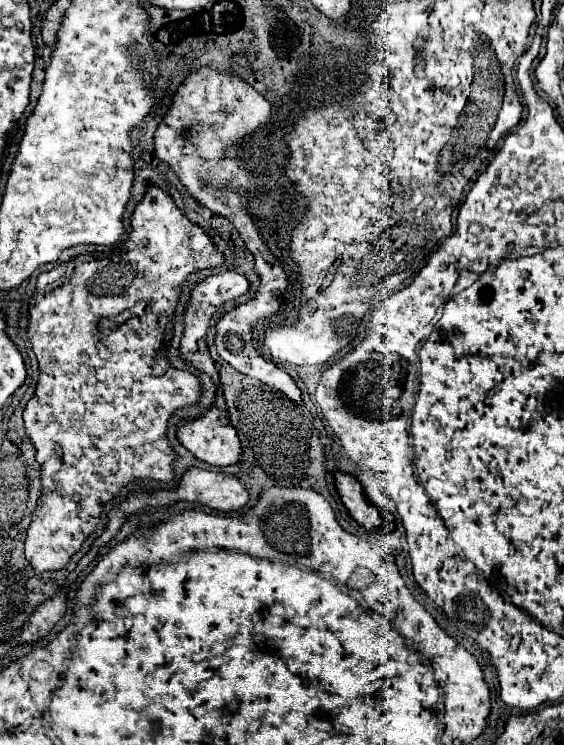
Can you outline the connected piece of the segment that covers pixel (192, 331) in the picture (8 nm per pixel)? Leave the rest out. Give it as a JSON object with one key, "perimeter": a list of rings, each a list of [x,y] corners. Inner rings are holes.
{"perimeter":[[[232,270],[224,272],[224,274],[216,274],[216,276],[210,276],[206,278],[204,282],[196,284],[192,288],[192,300],[186,308],[186,314],[184,314],[184,336],[182,336],[182,342],[180,342],[180,350],[182,350],[182,358],[192,362],[198,370],[206,372],[206,374],[216,374],[218,376],[218,370],[214,368],[214,362],[210,358],[210,352],[208,352],[208,344],[206,344],[206,336],[208,336],[208,326],[210,326],[210,318],[230,300],[234,298],[240,298],[242,294],[248,292],[248,280],[242,276],[242,274],[236,274]]]}

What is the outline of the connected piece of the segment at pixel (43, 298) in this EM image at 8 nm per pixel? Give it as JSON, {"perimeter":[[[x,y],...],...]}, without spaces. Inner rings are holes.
{"perimeter":[[[150,186],[146,196],[142,198],[142,202],[136,206],[134,216],[132,216],[132,232],[128,236],[128,240],[124,240],[116,250],[110,250],[108,256],[104,260],[98,262],[90,262],[90,266],[86,266],[88,270],[88,280],[84,276],[80,278],[64,278],[64,282],[58,286],[58,290],[50,290],[50,288],[40,288],[32,302],[30,302],[30,314],[28,314],[28,338],[32,344],[32,350],[38,358],[38,368],[40,368],[40,376],[38,376],[38,384],[36,384],[36,392],[34,396],[28,400],[26,410],[24,410],[24,426],[26,426],[26,434],[30,436],[30,442],[36,448],[36,462],[40,464],[42,472],[40,472],[40,482],[42,482],[42,496],[36,504],[36,510],[32,514],[32,522],[24,540],[26,546],[26,558],[34,570],[36,576],[42,576],[46,572],[58,572],[64,570],[66,564],[70,562],[70,558],[78,552],[78,548],[84,544],[84,540],[98,528],[100,522],[100,514],[104,512],[106,502],[114,500],[120,490],[128,484],[134,484],[138,480],[156,480],[156,482],[172,482],[174,480],[174,470],[172,464],[176,460],[176,452],[172,450],[168,438],[166,438],[166,430],[168,430],[168,418],[188,406],[188,404],[198,404],[202,398],[202,384],[200,378],[194,376],[192,372],[186,370],[178,370],[174,368],[168,358],[162,354],[162,334],[164,328],[160,324],[160,316],[168,316],[168,326],[172,328],[174,316],[176,316],[176,306],[180,300],[180,292],[182,292],[182,284],[186,282],[186,278],[194,272],[202,269],[216,268],[224,264],[224,254],[216,248],[216,244],[210,240],[210,236],[194,222],[190,222],[176,206],[174,198],[170,192],[166,192],[160,186]],[[138,302],[146,302],[144,304],[144,312],[142,314],[134,314],[132,308]]]}

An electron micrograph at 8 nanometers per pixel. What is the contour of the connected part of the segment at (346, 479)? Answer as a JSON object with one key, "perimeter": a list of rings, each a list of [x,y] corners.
{"perimeter":[[[336,472],[336,488],[338,488],[338,494],[344,502],[344,506],[348,508],[350,516],[362,524],[366,530],[376,530],[382,526],[382,516],[380,516],[380,510],[368,500],[368,496],[364,494],[364,488],[362,484],[350,476],[350,474],[344,474],[344,472]]]}

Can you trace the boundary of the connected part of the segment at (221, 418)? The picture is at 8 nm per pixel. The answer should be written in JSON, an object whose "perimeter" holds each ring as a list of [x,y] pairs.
{"perimeter":[[[216,378],[216,386],[218,386],[218,394],[216,394],[216,402],[212,406],[212,410],[206,412],[206,416],[192,420],[192,422],[184,422],[178,426],[178,440],[182,442],[182,446],[186,446],[198,460],[210,464],[210,466],[232,466],[238,464],[242,458],[242,444],[240,438],[234,430],[234,426],[230,424],[230,416],[228,416],[228,406],[224,402],[224,392],[222,392],[222,384],[220,378]]]}

